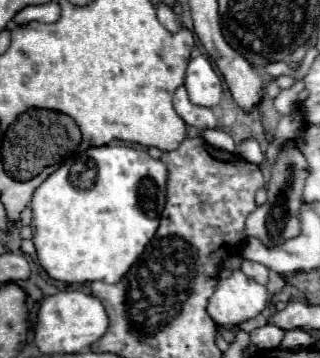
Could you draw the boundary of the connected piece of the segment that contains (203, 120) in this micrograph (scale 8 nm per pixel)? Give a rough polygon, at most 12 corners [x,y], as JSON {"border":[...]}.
{"border":[[185,87],[175,91],[173,107],[191,127],[217,129],[207,107],[189,101]]}

